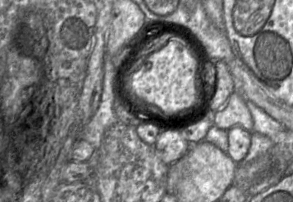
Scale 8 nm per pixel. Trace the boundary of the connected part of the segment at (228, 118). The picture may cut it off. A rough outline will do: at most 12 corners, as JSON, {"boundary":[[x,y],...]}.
{"boundary":[[234,91],[226,104],[212,113],[221,129],[241,126],[253,131],[246,99]]}

